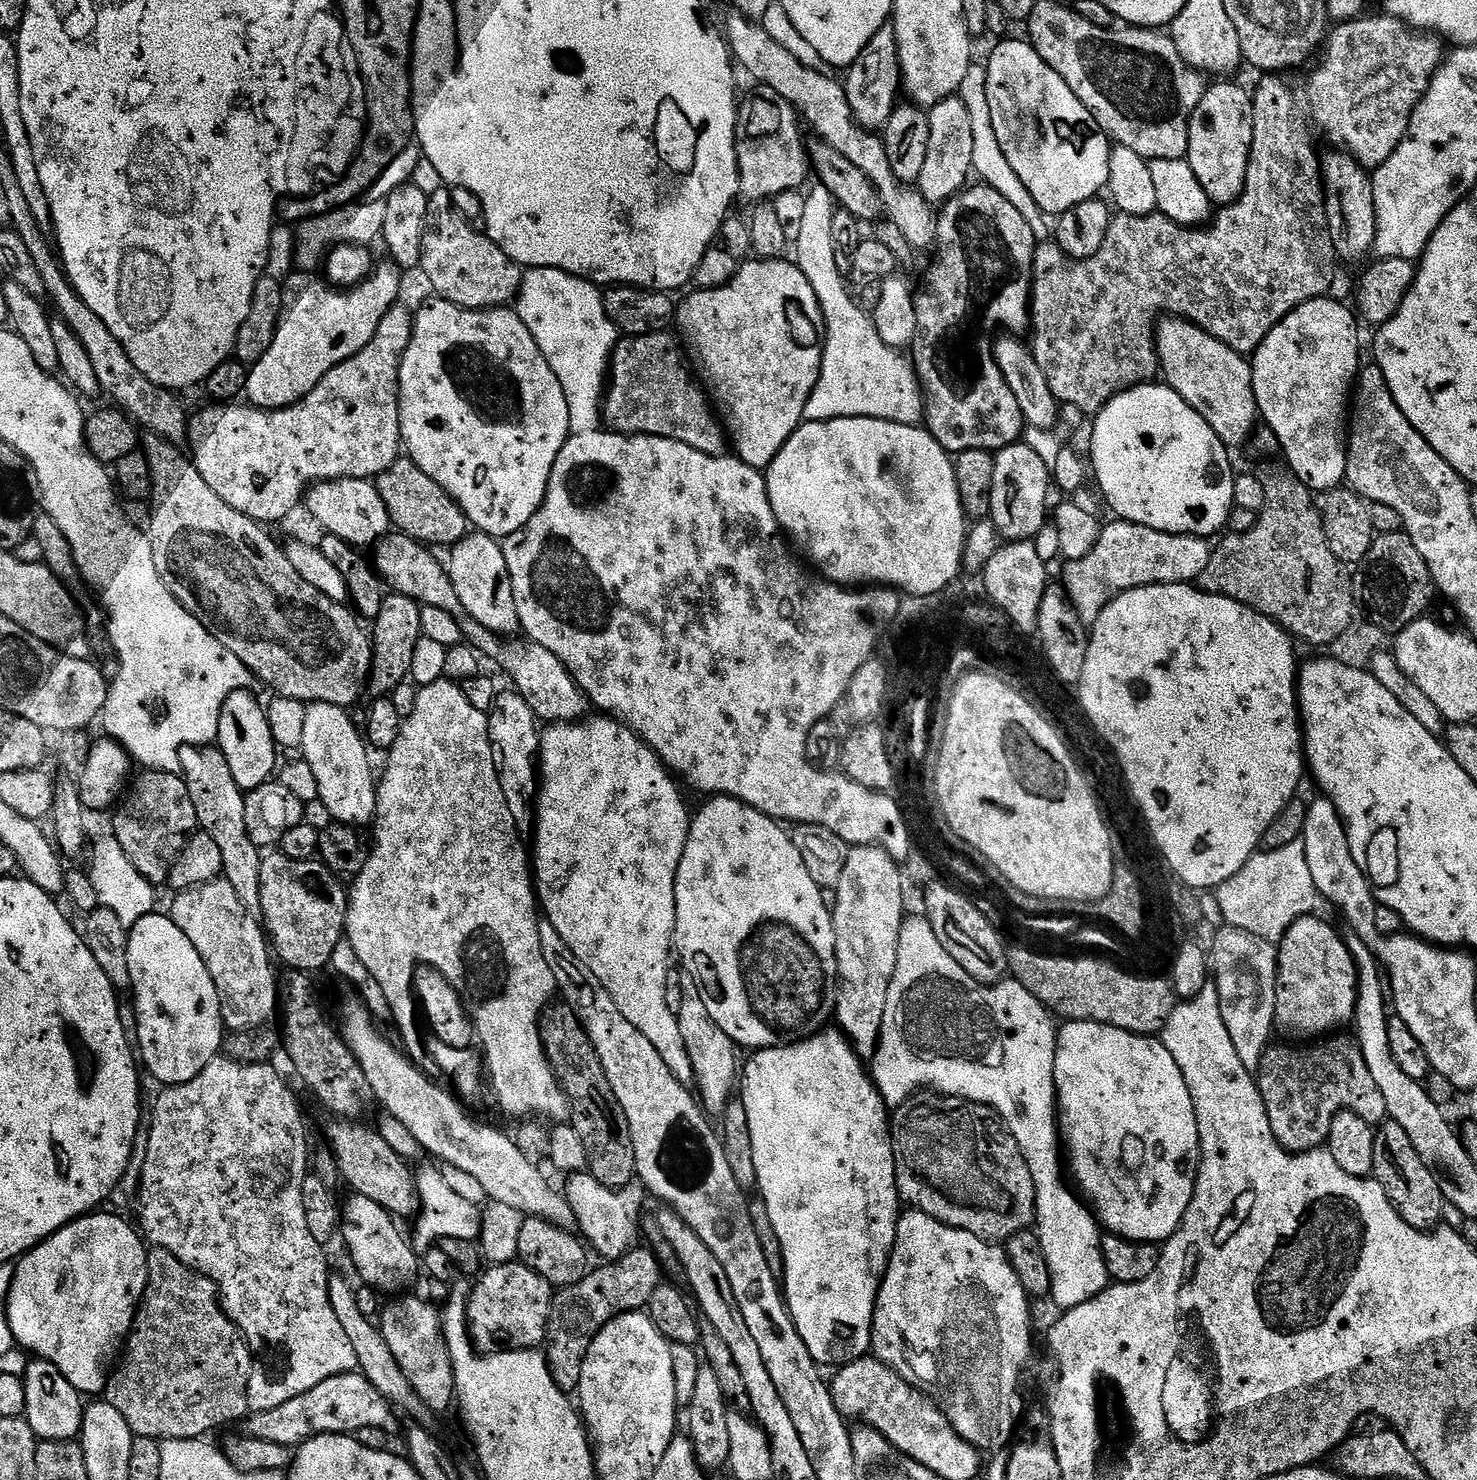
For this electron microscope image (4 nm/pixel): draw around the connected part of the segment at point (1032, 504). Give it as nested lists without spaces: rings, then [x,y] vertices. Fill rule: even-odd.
[[[1023,442],[1007,444],[995,453],[996,465],[994,466],[994,482],[990,486],[990,498],[988,499],[988,516],[992,525],[996,527],[1001,541],[1035,540],[1038,530],[1042,530],[1050,516],[1050,504],[1048,508],[1048,484],[1050,488],[1050,469],[1030,446]]]

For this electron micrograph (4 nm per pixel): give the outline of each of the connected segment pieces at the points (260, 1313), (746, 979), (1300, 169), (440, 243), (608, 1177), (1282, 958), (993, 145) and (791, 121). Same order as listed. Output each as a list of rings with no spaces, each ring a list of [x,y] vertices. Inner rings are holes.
[[[221,1054],[208,1063],[198,1078],[185,1084],[165,1087],[152,1112],[148,1149],[144,1152],[144,1165],[140,1168],[139,1227],[145,1241],[162,1250],[170,1250],[174,1258],[215,1282],[220,1289],[224,1313],[240,1326],[248,1347],[258,1361],[248,1383],[248,1407],[252,1412],[274,1410],[274,1406],[282,1406],[282,1402],[290,1402],[290,1398],[298,1398],[298,1394],[314,1390],[314,1386],[318,1386],[318,1382],[326,1382],[326,1378],[358,1369],[358,1354],[354,1354],[354,1346],[350,1346],[350,1338],[346,1338],[346,1330],[342,1330],[334,1315],[334,1306],[330,1306],[330,1271],[328,1272],[328,1260],[324,1257],[325,1245],[319,1244],[314,1234],[310,1234],[310,1226],[306,1226],[306,1214],[302,1211],[302,1182],[310,1174],[310,1148],[308,1152],[308,1128],[304,1125],[304,1112],[300,1109],[295,1094],[288,1089],[287,1082],[280,1077],[279,1070],[272,1067],[271,1063],[239,1064]]]
[[[713,795],[700,809],[695,809],[688,826],[688,841],[682,850],[682,862],[678,866],[674,898],[676,899],[676,935],[674,937],[675,955],[680,955],[680,964],[688,971],[691,983],[700,992],[710,1018],[726,1030],[728,1037],[741,1049],[759,1050],[779,1048],[785,1042],[795,1042],[823,1032],[836,1015],[836,994],[838,977],[836,975],[836,939],[832,925],[832,912],[826,910],[822,902],[821,888],[810,878],[810,872],[798,848],[794,846],[791,835],[783,832],[781,825],[771,816],[762,814],[757,808],[743,804],[732,796]]]
[[[1365,14],[1355,20],[1337,23],[1328,33],[1322,55],[1319,57],[1320,65],[1301,84],[1291,84],[1288,78],[1280,74],[1268,74],[1263,77],[1264,81],[1254,88],[1252,100],[1253,108],[1256,111],[1256,121],[1254,122],[1252,154],[1248,163],[1244,195],[1240,196],[1235,203],[1221,207],[1215,213],[1210,226],[1185,226],[1174,222],[1169,216],[1159,214],[1151,216],[1116,214],[1113,215],[1112,224],[1108,227],[1106,242],[1102,242],[1102,250],[1098,250],[1098,254],[1085,260],[1072,259],[1055,242],[1041,243],[1036,249],[1036,266],[1032,286],[1030,332],[1033,336],[1032,340],[1030,339],[1030,347],[1038,366],[1042,366],[1042,374],[1046,374],[1046,382],[1050,382],[1050,390],[1056,395],[1057,401],[1061,405],[1078,406],[1078,410],[1082,410],[1085,414],[1095,414],[1105,411],[1109,407],[1107,404],[1128,388],[1136,388],[1139,384],[1155,381],[1160,372],[1160,355],[1156,353],[1156,325],[1163,316],[1189,320],[1190,323],[1197,324],[1214,338],[1229,344],[1241,356],[1248,358],[1258,350],[1258,346],[1262,346],[1266,334],[1270,334],[1270,330],[1274,330],[1274,326],[1278,326],[1278,322],[1282,322],[1282,318],[1286,318],[1293,310],[1306,302],[1327,297],[1338,271],[1338,257],[1334,242],[1330,238],[1328,215],[1324,205],[1322,160],[1319,155],[1316,157],[1316,148],[1312,145],[1312,132],[1308,129],[1308,120],[1318,131],[1328,135],[1332,146],[1340,150],[1350,150],[1350,155],[1362,167],[1369,170],[1382,167],[1386,158],[1390,158],[1390,154],[1394,154],[1394,150],[1398,150],[1398,146],[1404,141],[1404,135],[1408,133],[1414,110],[1422,102],[1433,78],[1436,77],[1436,72],[1446,59],[1444,48],[1446,49],[1446,44],[1441,37],[1410,28],[1401,20],[1387,14],[1381,14],[1381,16]]]
[[[443,187],[438,194],[428,197],[419,271],[424,272],[439,299],[448,300],[460,308],[483,310],[511,305],[520,295],[520,265],[515,264],[479,227],[472,228],[471,222],[456,209],[451,194],[447,187]]]
[[[563,1002],[547,1005],[540,1014],[540,1041],[552,1073],[568,1100],[570,1125],[588,1148],[587,1171],[598,1178],[602,1186],[621,1190],[637,1179],[630,1126],[626,1114],[622,1114],[622,1106],[618,1106],[618,1098],[614,1098],[614,1090],[610,1090],[606,1070],[602,1070],[602,1062],[598,1062],[598,1054],[574,1010]]]
[[[1306,915],[1294,922],[1279,940],[1276,953],[1275,1031],[1292,1042],[1319,1039],[1334,1028],[1349,1025],[1356,1015],[1356,964],[1352,952],[1345,937],[1317,916]]]
[[[973,63],[966,70],[966,78],[962,78],[962,86],[958,97],[970,112],[971,129],[974,132],[974,162],[972,171],[983,183],[989,184],[1010,206],[1021,210],[1032,210],[1036,208],[1034,197],[1030,190],[1022,186],[1022,178],[1014,174],[1010,162],[1006,162],[1006,154],[1002,154],[1002,146],[998,146],[998,134],[994,134],[994,121],[990,118],[990,98],[986,98],[986,82],[988,81],[988,69],[983,63]]]
[[[757,87],[755,91],[750,93],[745,100],[743,97],[736,109],[736,153],[738,154],[738,174],[740,175],[740,196],[743,199],[756,200],[755,202],[768,202],[773,197],[781,195],[784,192],[794,192],[805,187],[803,186],[804,179],[810,176],[808,145],[806,137],[804,138],[803,134],[800,133],[800,128],[802,129],[801,117],[798,115],[796,109],[792,107],[792,104],[786,102],[786,98],[782,98],[782,94],[774,94],[774,90],[770,90],[769,88]]]

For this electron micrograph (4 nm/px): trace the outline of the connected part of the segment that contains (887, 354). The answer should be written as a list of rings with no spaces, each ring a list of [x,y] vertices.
[[[819,184],[813,185],[814,188],[805,195],[805,213],[803,213],[803,222],[801,223],[801,231],[799,233],[799,239],[794,245],[794,262],[802,270],[802,274],[806,276],[806,280],[810,286],[814,289],[819,302],[819,306],[822,308],[822,314],[824,315],[824,357],[822,358],[822,366],[820,367],[820,377],[816,383],[815,390],[810,394],[810,398],[806,402],[806,410],[804,411],[804,420],[837,420],[838,418],[846,418],[847,416],[865,416],[866,418],[878,418],[879,420],[889,420],[890,422],[898,422],[899,424],[915,424],[919,425],[924,418],[924,393],[920,391],[920,380],[916,377],[916,370],[912,366],[912,361],[903,351],[886,346],[886,342],[882,342],[882,338],[878,338],[878,330],[874,326],[871,315],[861,310],[859,303],[854,299],[850,293],[846,292],[846,288],[842,282],[842,273],[838,270],[838,266],[835,265],[834,257],[834,242],[833,242],[833,214],[836,211],[836,203],[830,192]]]

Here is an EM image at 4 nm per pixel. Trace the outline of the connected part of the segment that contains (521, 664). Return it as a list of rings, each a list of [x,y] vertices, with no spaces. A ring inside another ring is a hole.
[[[389,534],[379,541],[375,548],[374,568],[385,585],[393,593],[408,596],[421,606],[438,606],[438,610],[446,610],[446,614],[459,618],[463,639],[481,657],[489,656],[490,659],[496,660],[497,666],[512,679],[511,687],[527,702],[537,721],[570,724],[583,721],[589,715],[590,701],[587,695],[578,687],[576,679],[566,670],[563,662],[554,654],[550,654],[550,650],[531,642],[515,644],[515,639],[503,640],[486,630],[486,626],[464,615],[464,607],[462,602],[458,602],[458,594],[454,594],[454,586],[450,582],[445,565],[436,561],[429,547],[403,534]]]

